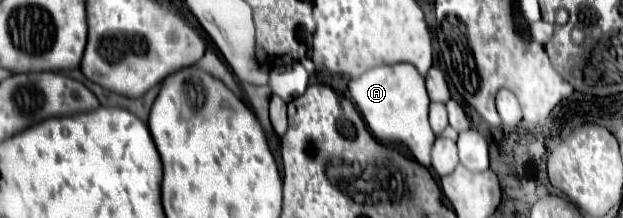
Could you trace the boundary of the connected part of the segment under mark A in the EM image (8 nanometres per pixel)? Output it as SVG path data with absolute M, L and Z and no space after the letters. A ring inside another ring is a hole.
M392 64L392 66L372 68L364 76L360 76L358 80L348 82L348 94L350 94L352 102L356 104L356 108L360 110L364 122L368 124L368 128L374 134L376 140L406 144L410 148L412 156L422 166L430 168L430 150L432 150L432 144L434 144L434 132L428 124L428 104L430 104L430 100L428 100L428 94L426 94L424 78L420 76L420 72L412 64Z

